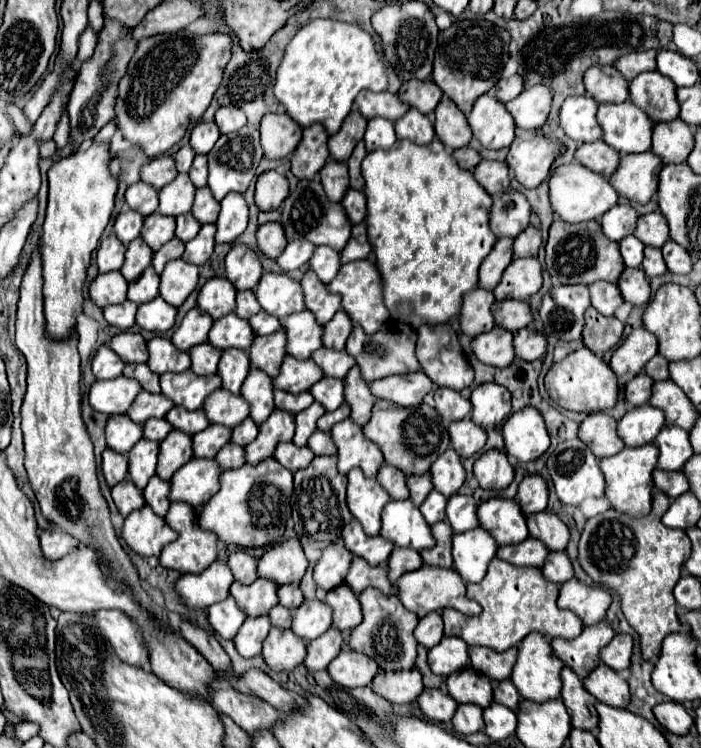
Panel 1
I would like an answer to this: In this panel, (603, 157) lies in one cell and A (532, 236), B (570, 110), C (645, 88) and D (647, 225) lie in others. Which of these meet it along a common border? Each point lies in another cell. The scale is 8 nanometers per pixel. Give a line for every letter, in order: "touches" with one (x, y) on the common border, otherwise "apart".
A: apart
B: touches (590, 142)
C: apart
D: apart

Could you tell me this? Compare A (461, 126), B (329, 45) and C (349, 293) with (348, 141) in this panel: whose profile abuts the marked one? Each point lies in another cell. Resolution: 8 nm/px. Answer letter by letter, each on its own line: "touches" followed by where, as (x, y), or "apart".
A: apart
B: touches (342, 122)
C: apart

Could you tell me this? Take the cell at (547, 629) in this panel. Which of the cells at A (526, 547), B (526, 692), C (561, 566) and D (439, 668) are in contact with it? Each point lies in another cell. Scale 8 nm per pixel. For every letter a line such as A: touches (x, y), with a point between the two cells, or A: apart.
A: touches (516, 564)
B: touches (531, 632)
C: touches (548, 580)
D: touches (459, 637)

